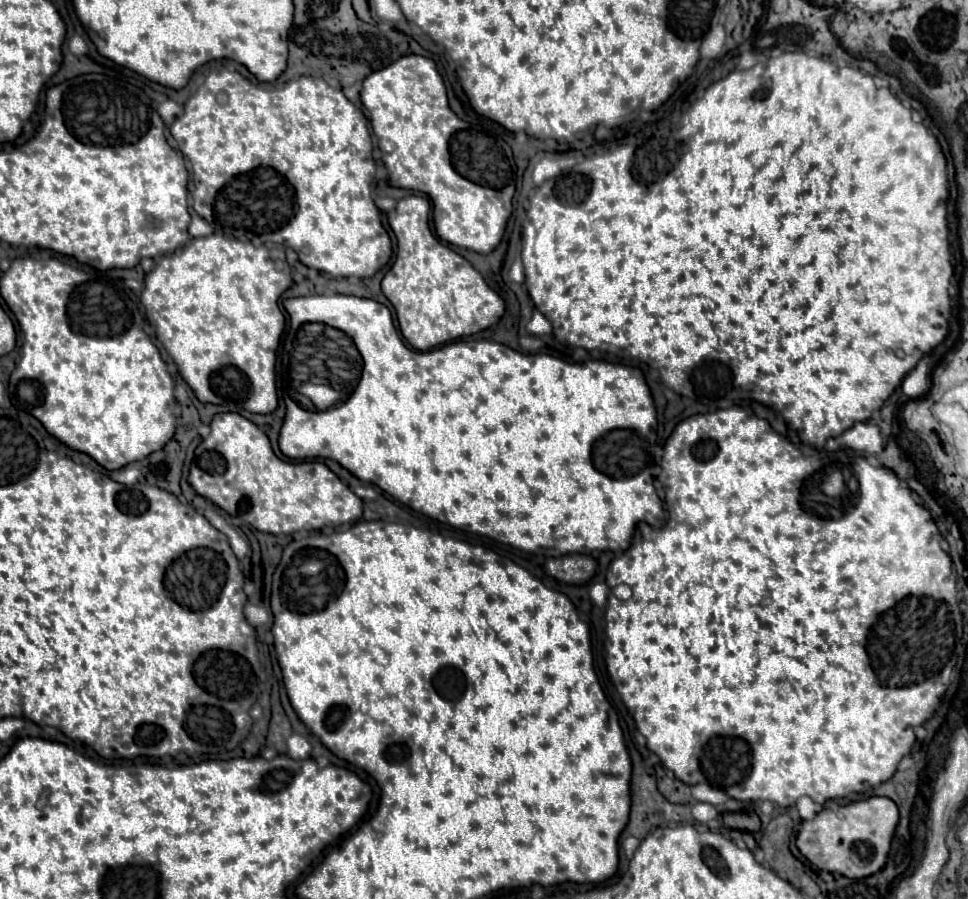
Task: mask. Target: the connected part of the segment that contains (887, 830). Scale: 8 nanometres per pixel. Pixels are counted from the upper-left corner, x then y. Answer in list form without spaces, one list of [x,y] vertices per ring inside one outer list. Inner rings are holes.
[[[870,797],[866,801],[844,805],[836,811],[824,809],[814,819],[804,821],[796,835],[796,847],[818,869],[840,873],[850,879],[862,879],[884,867],[896,823],[896,803],[888,797]]]

